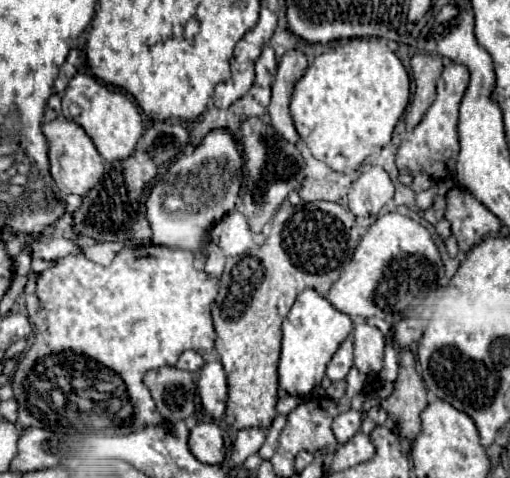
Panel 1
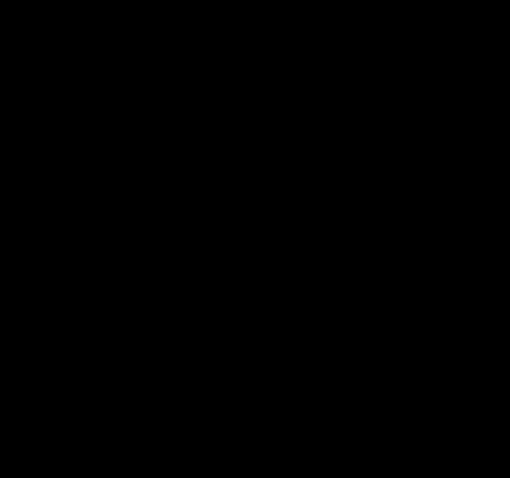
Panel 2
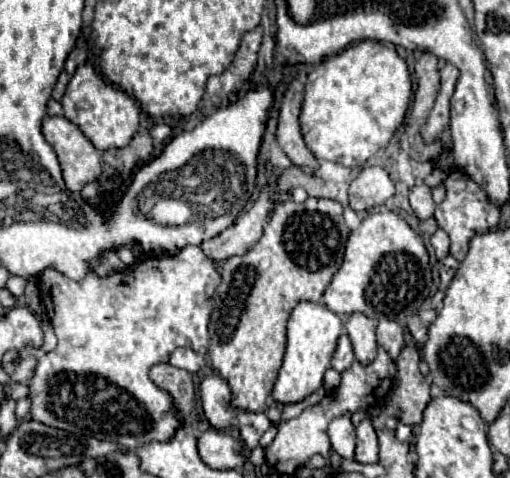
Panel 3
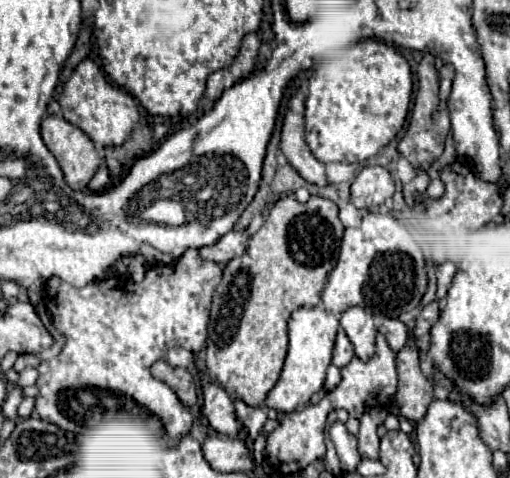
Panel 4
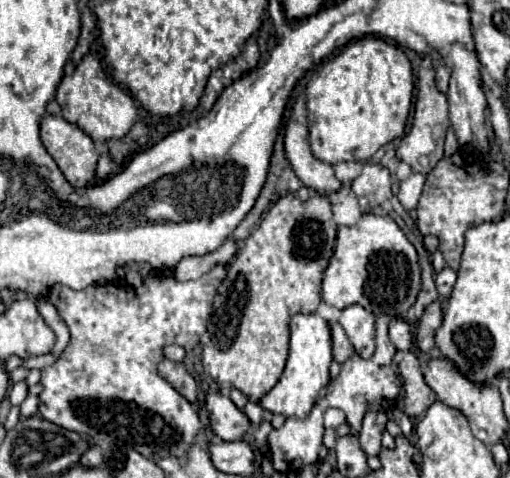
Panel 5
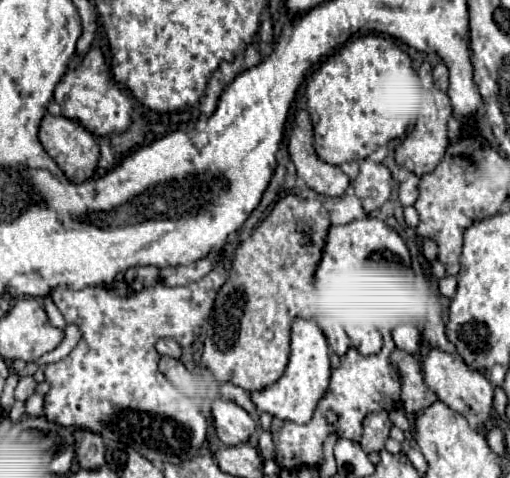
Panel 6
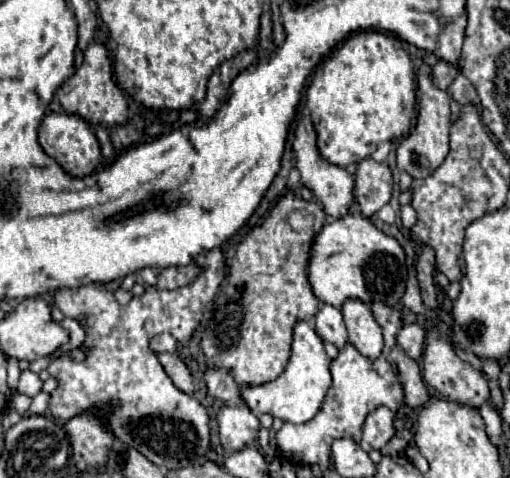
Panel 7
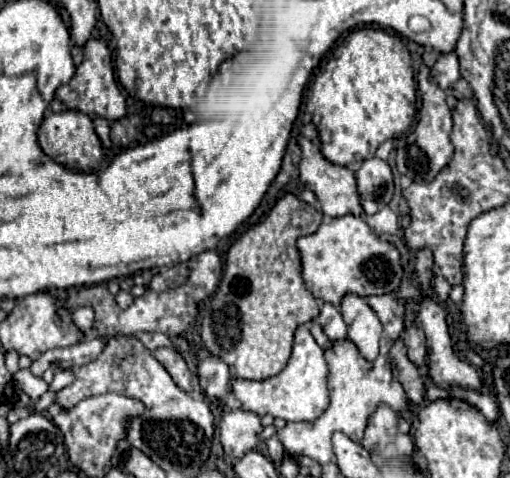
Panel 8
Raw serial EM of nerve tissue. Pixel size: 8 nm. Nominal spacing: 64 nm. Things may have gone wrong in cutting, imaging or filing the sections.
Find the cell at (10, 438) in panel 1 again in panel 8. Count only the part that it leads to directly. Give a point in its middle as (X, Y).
(36, 387)

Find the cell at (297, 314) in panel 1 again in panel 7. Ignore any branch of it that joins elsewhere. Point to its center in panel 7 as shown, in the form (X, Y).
(296, 397)

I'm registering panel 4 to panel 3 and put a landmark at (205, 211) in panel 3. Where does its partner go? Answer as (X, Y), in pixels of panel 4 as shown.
(205, 211)

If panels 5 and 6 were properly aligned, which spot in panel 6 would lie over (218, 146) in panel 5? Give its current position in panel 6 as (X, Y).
(218, 146)

